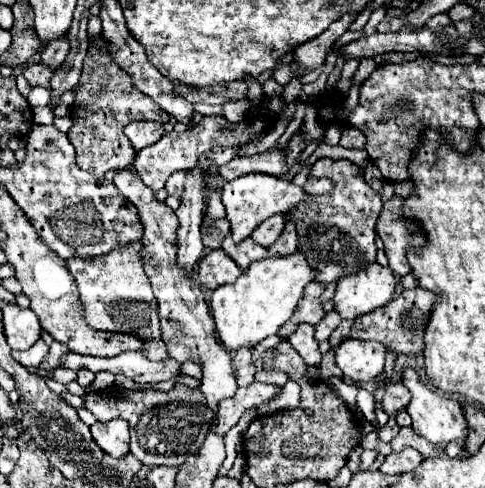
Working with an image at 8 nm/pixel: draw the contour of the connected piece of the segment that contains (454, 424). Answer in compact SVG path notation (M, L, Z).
M403 366L403 370L401 370L401 382L411 392L411 402L407 406L407 414L413 420L413 430L421 438L425 438L425 440L429 440L433 444L449 444L453 440L457 440L457 442L465 440L465 436L467 436L467 422L463 418L463 410L461 410L461 404L459 404L457 398L437 394L437 392L429 390L427 386L423 386L421 380L419 380L417 370L411 368L411 366Z

